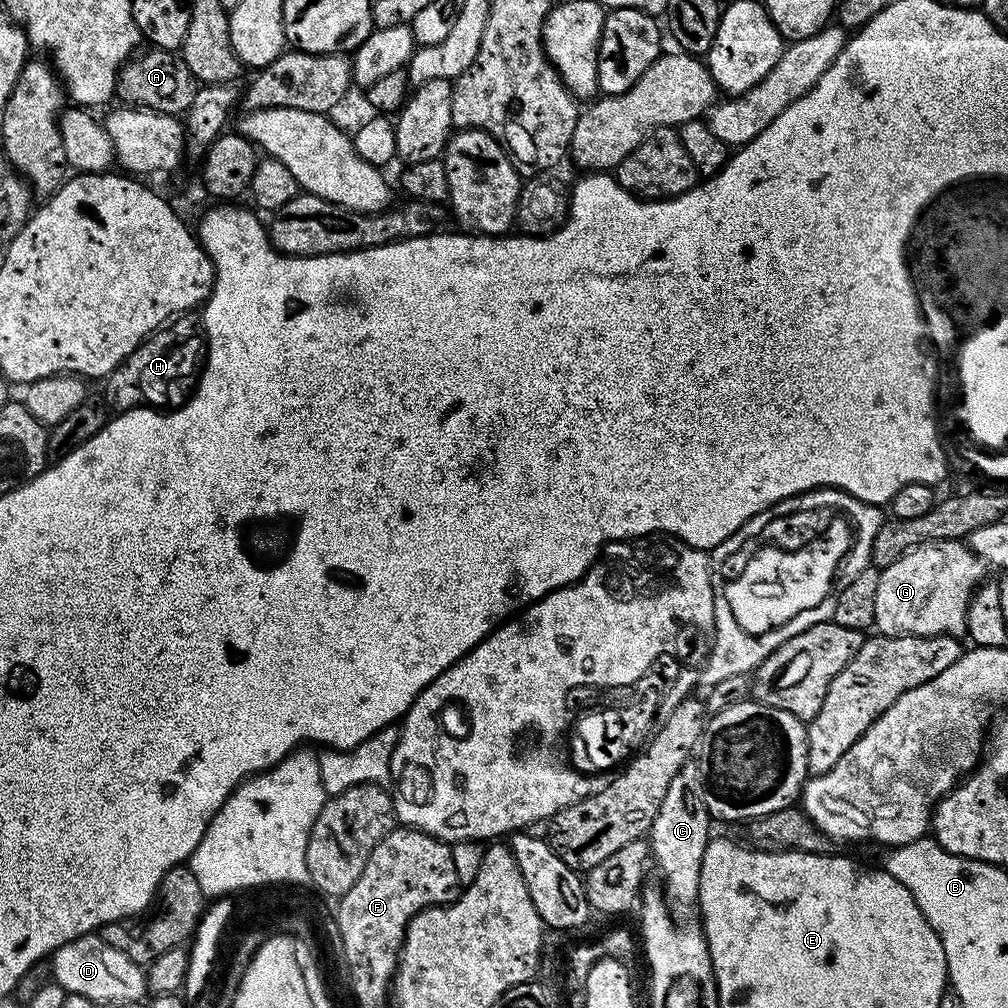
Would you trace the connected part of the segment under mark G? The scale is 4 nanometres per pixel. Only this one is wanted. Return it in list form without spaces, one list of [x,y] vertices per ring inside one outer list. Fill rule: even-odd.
[[[964,540],[926,542],[899,556],[878,578],[875,631],[881,636],[963,637],[968,631],[968,609],[985,579],[984,568],[986,561]]]

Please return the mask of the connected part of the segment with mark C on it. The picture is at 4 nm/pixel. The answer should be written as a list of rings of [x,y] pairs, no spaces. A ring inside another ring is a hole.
[[[690,759],[682,766],[682,770],[678,770],[678,774],[674,774],[666,789],[666,798],[662,798],[658,814],[654,814],[650,829],[650,856],[654,864],[660,867],[660,876],[664,879],[662,888],[669,901],[677,900],[680,904],[692,905],[697,903],[702,858],[710,839],[708,827],[711,824],[714,824],[714,820],[706,806],[706,786],[702,770],[695,759]]]

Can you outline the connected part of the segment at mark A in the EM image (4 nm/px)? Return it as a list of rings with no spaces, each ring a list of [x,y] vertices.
[[[163,48],[147,51],[133,55],[121,65],[117,74],[115,99],[124,106],[149,108],[171,116],[187,113],[198,87],[196,75],[192,73],[190,66],[186,66],[183,55],[175,51]]]

